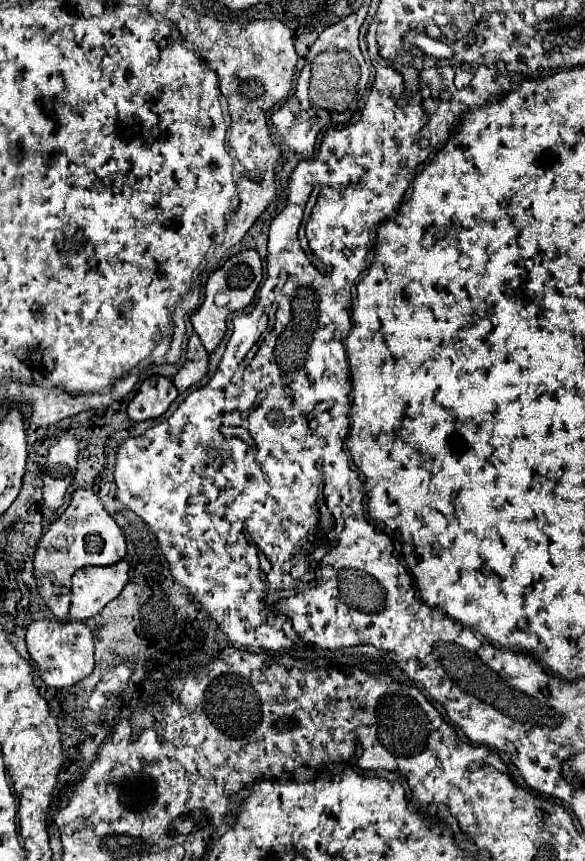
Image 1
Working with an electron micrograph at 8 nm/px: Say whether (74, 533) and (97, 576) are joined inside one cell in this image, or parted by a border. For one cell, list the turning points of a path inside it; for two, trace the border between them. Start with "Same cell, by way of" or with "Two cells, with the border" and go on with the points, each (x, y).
Two cells, with the border (69, 619), (73, 573), (75, 573), (77, 569), (81, 569), (81, 567), (86, 566), (114, 565), (115, 563), (121, 561), (121, 559), (125, 558)

